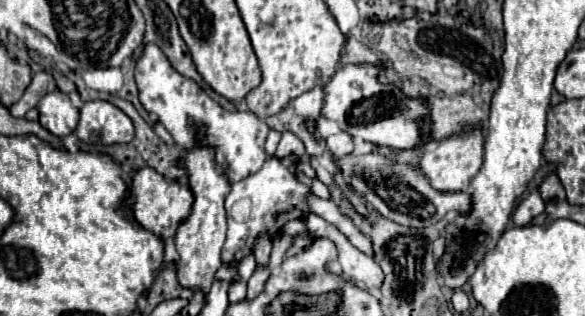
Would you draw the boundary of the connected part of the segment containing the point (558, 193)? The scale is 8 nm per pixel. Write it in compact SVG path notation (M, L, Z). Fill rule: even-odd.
M548 176L548 178L544 178L544 182L540 184L540 194L546 196L546 192L552 194L552 200L562 200L562 198L564 198L562 184L558 182L556 176Z

